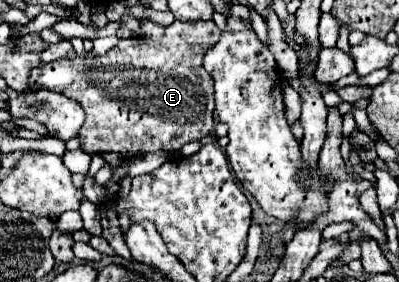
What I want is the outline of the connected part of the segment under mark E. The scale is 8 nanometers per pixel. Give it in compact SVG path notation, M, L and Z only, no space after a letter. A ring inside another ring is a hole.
M175 20L167 26L167 34L157 42L147 42L145 38L127 38L119 40L115 48L111 48L105 56L85 58L75 56L73 60L59 60L51 64L43 64L31 72L31 90L55 90L73 100L77 100L85 110L85 121L79 132L81 148L89 154L105 154L117 152L125 160L143 156L157 150L177 152L187 142L201 140L213 130L213 78L203 68L205 52L219 40L221 30L215 22L179 22Z

